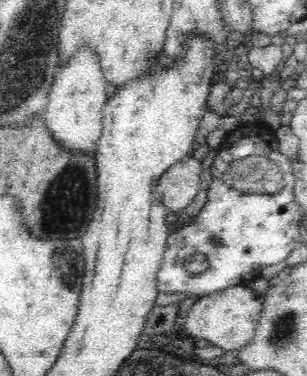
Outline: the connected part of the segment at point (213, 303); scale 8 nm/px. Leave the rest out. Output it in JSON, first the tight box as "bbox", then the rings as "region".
{"bbox":[183,285,262,351],"region":[[[246,285],[229,287],[197,300],[189,312],[183,315],[186,319],[184,330],[192,338],[206,340],[224,351],[242,349],[254,337],[262,309],[262,294]]]}

